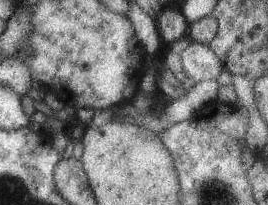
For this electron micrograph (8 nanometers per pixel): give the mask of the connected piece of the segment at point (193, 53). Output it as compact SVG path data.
M190 42L181 53L181 66L186 76L193 82L216 79L221 73L220 62L208 45Z

